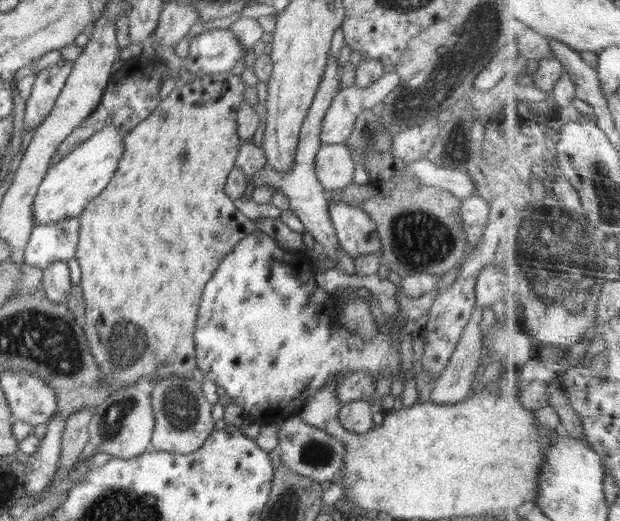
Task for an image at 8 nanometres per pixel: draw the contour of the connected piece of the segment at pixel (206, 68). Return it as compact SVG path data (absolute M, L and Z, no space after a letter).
M216 28L194 36L183 65L190 73L215 75L231 71L247 49L228 28Z

